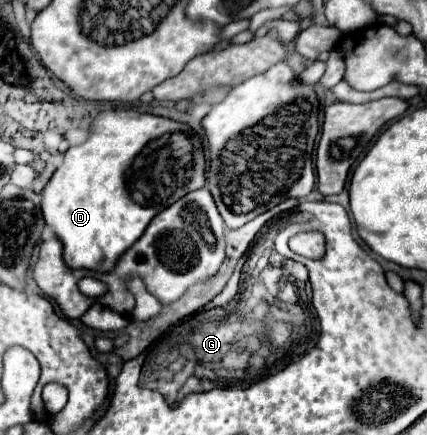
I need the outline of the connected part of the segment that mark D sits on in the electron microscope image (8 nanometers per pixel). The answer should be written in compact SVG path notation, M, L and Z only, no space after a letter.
M105 110L91 122L89 138L65 152L63 164L55 170L43 190L43 216L63 242L63 258L71 268L107 272L117 258L141 238L149 222L185 194L205 186L205 152L201 136L187 124L141 114L135 110Z

